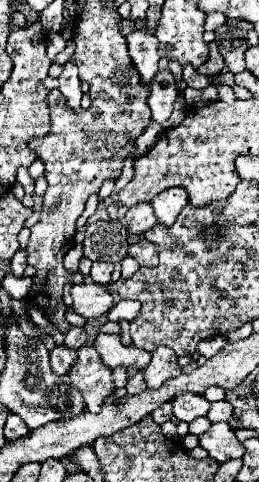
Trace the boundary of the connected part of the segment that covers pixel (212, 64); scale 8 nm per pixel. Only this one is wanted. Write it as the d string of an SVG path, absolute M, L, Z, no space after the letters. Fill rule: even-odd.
M208 43L208 47L210 47L210 57L208 57L208 61L206 61L202 67L198 67L196 71L202 73L202 75L206 75L206 77L212 77L212 75L218 75L218 73L222 71L224 61L222 61L222 55L218 53L216 43Z

